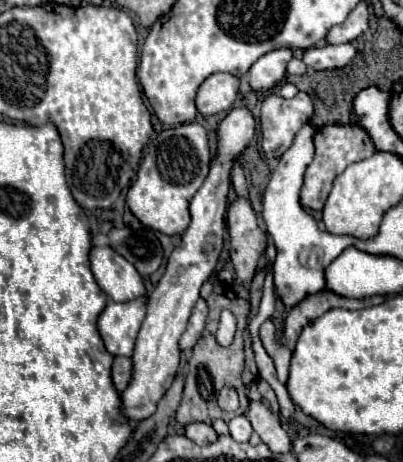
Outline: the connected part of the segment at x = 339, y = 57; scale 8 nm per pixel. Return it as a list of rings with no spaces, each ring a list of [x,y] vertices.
[[[325,44],[315,46],[303,52],[303,62],[313,70],[331,70],[331,68],[343,68],[351,62],[351,58],[357,54],[357,50],[351,44]]]

